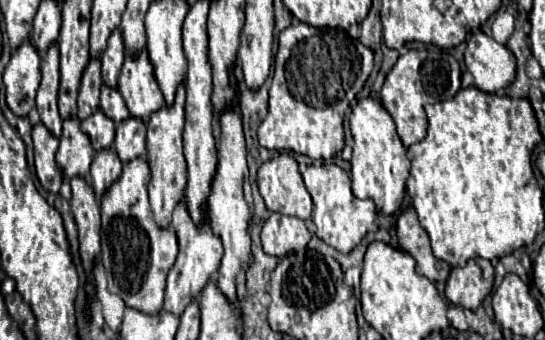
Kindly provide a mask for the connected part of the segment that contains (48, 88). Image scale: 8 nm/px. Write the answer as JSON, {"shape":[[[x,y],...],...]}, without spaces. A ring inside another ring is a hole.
{"shape":[[[53,43],[49,51],[43,55],[43,65],[41,65],[43,77],[41,85],[37,91],[37,109],[41,115],[41,123],[55,135],[61,135],[61,115],[57,109],[57,93],[59,93],[59,49]]]}

